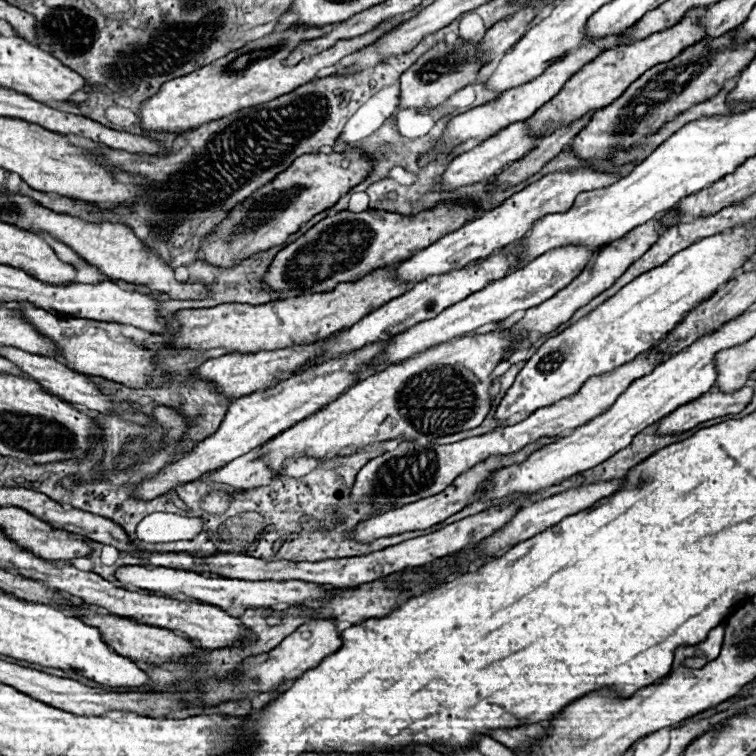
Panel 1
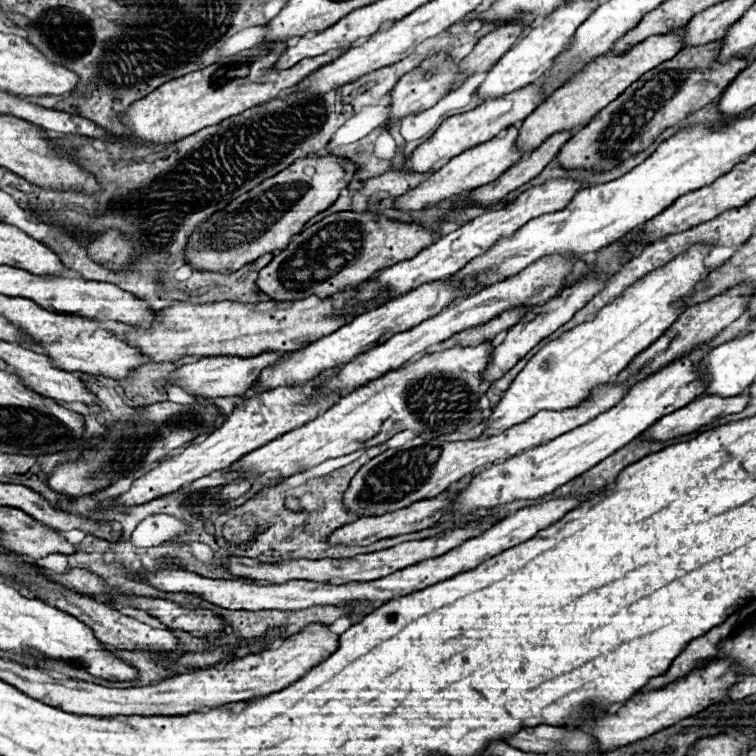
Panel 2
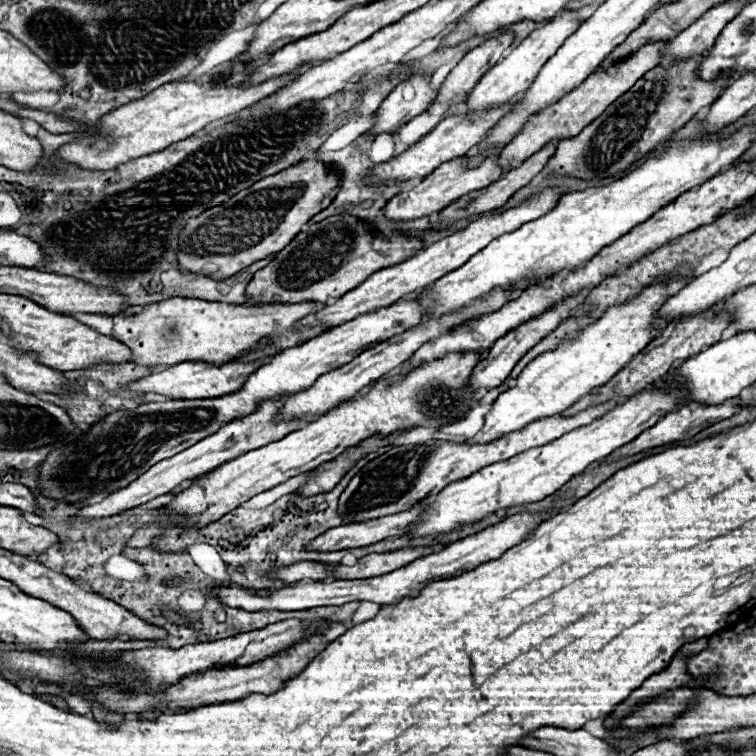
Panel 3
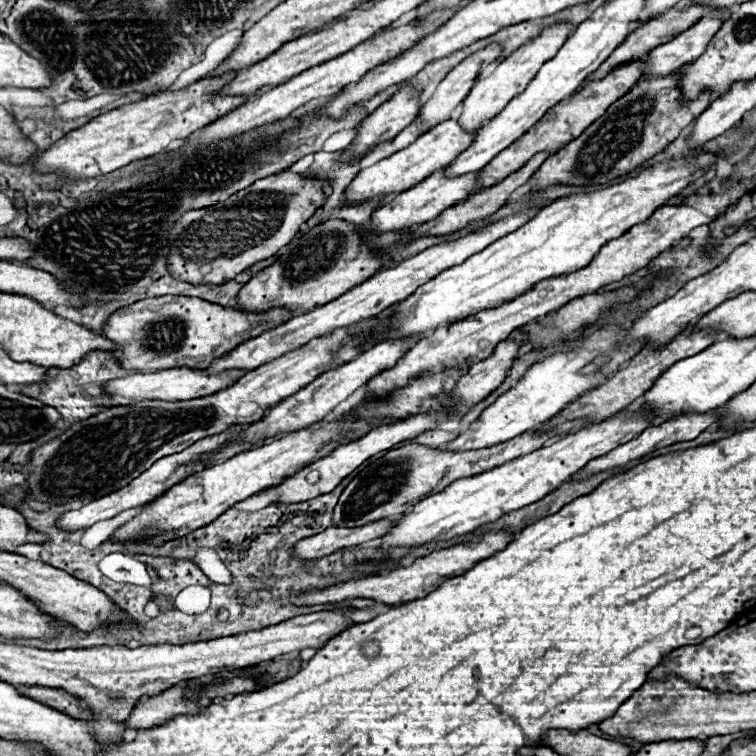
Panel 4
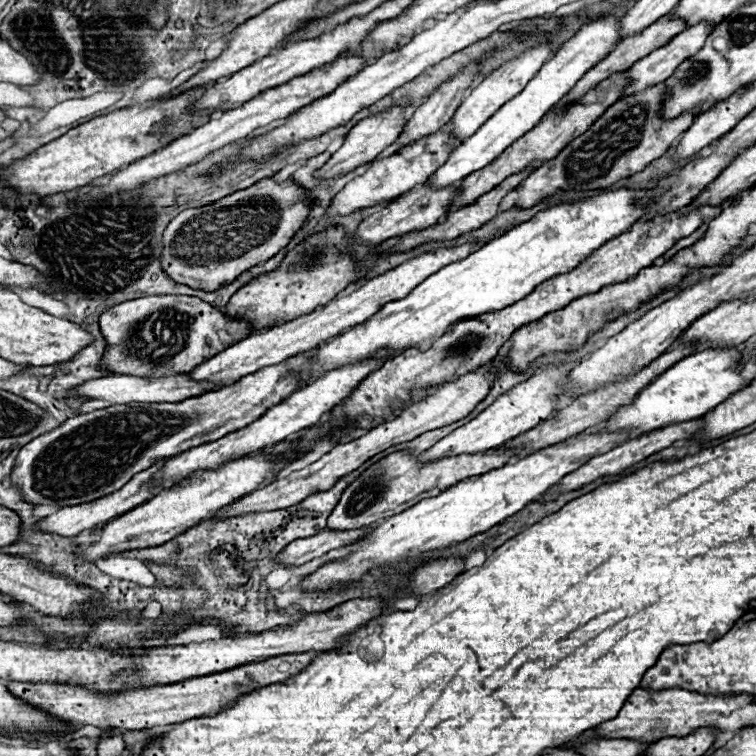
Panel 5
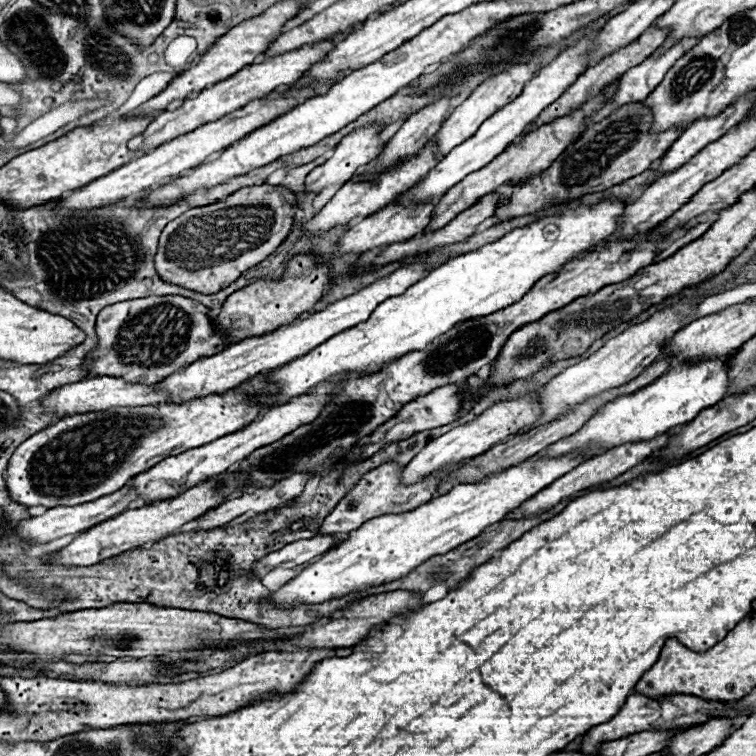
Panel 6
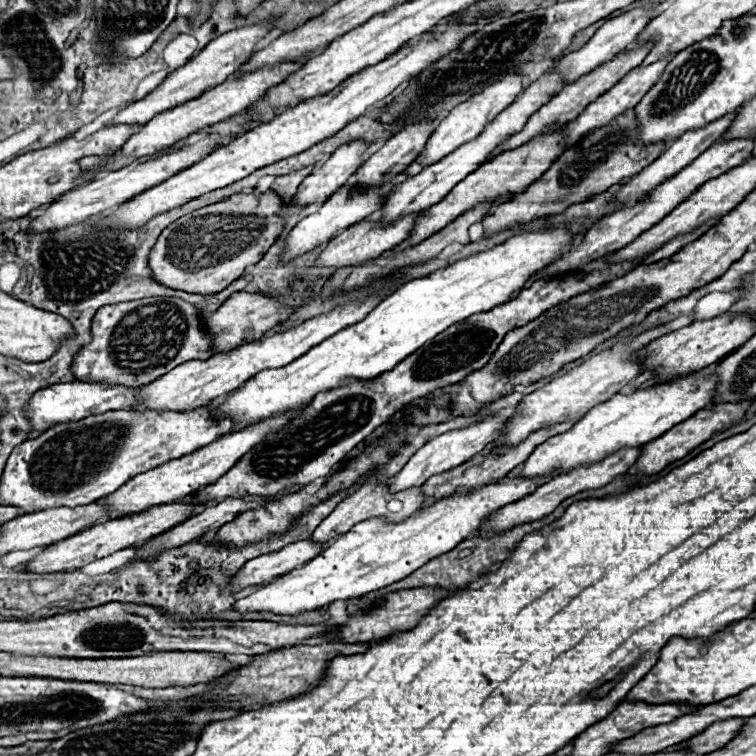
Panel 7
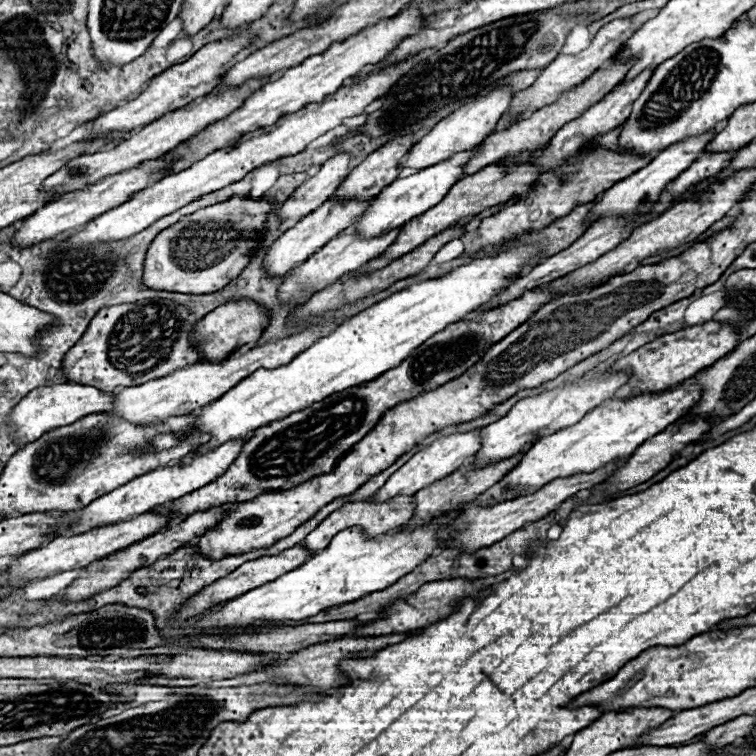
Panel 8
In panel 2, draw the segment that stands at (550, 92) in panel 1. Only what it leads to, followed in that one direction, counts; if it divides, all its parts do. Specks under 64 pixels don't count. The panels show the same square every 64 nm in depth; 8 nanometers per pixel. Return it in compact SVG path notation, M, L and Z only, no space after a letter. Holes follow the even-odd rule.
M532 82L532 84L528 84L528 86L524 86L524 88L516 90L516 92L510 92L506 96L502 96L502 98L486 100L478 108L474 108L470 112L450 116L448 120L444 120L440 124L440 128L436 130L436 134L428 142L424 142L422 146L418 146L412 152L412 156L404 162L404 170L428 172L430 168L434 168L434 164L446 162L446 160L458 156L460 152L464 152L466 148L476 146L476 144L482 144L486 140L494 138L496 134L500 134L508 126L512 126L516 122L522 122L526 116L530 116L534 112L534 108L538 108L544 102L542 96L544 96L544 86L538 84L538 82Z

